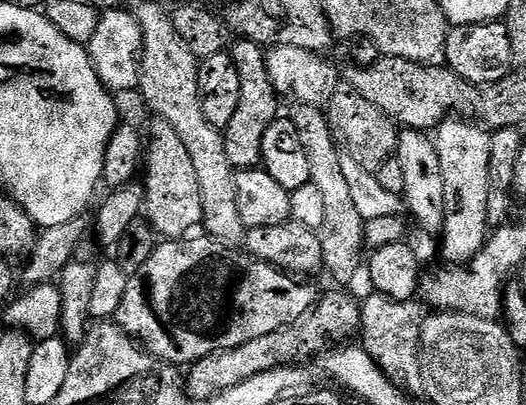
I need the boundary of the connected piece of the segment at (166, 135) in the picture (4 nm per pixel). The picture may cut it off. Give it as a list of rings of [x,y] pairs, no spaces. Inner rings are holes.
[[[163,119],[155,124],[144,151],[144,215],[159,236],[178,241],[189,236],[193,227],[203,226],[200,177],[196,165],[192,165],[192,156],[184,149],[184,141],[180,141],[180,133]]]

